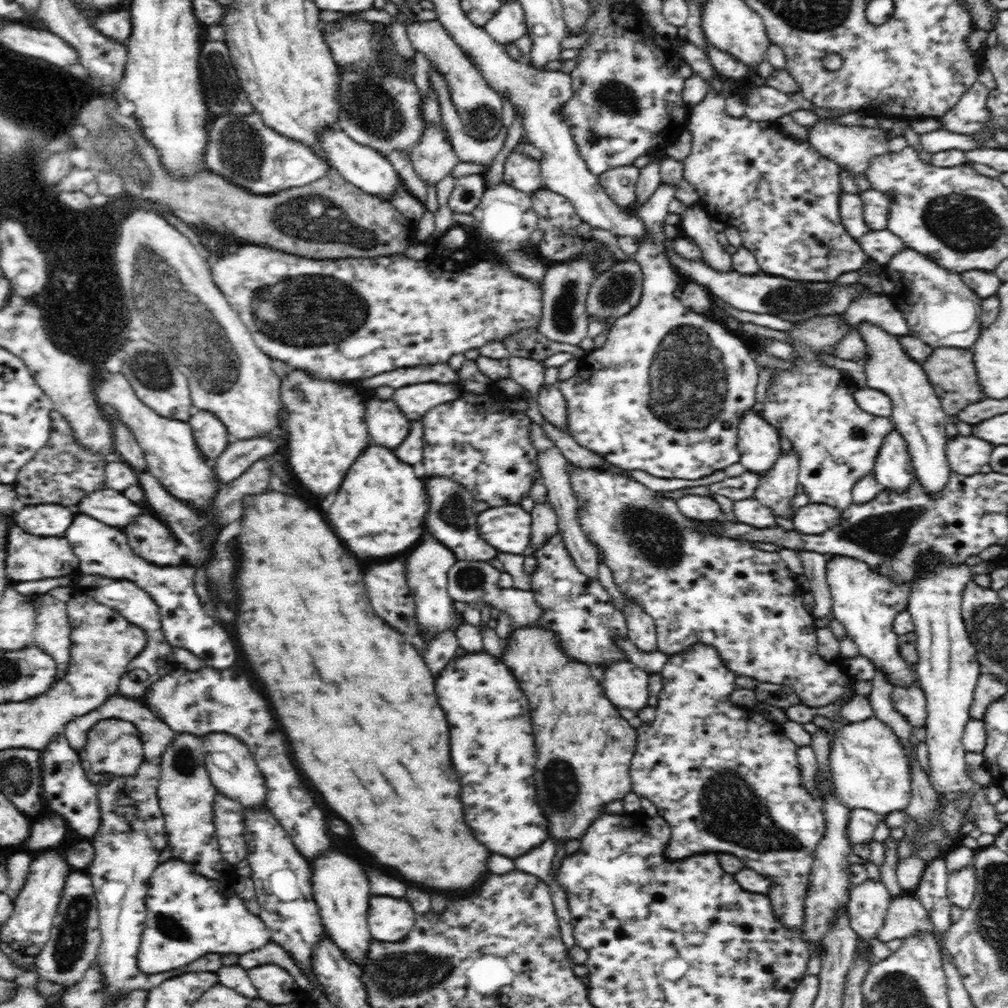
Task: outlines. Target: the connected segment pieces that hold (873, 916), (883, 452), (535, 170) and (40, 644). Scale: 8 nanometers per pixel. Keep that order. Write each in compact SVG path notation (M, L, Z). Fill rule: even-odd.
M868 878L862 884L850 888L846 909L850 927L858 934L856 951L862 957L874 960L874 963L877 959L873 956L868 942L870 938L877 938L877 932L885 921L891 899L888 888L881 879Z
M898 429L891 430L882 441L873 471L882 488L895 492L904 492L915 480L907 442Z
M510 150L504 162L503 181L520 192L532 194L543 186L539 160Z
M48 593L35 596L32 603L36 612L34 646L56 661L56 680L66 674L70 664L71 628L65 604Z

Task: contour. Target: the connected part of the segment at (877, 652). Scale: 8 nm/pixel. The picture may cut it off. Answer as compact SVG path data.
M845 556L829 558L826 578L832 597L832 612L836 620L846 628L860 649L860 654L872 661L872 665L886 673L886 679L895 687L917 684L914 665L908 664L899 653L899 634L894 630L893 620L901 610L907 608L911 594L910 584L894 582L889 576L878 574L865 562Z

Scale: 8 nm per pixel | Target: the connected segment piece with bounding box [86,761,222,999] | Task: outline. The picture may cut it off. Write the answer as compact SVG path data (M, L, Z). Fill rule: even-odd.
M152 761L142 762L138 768L138 774L134 776L118 777L102 782L98 789L98 802L101 810L100 828L92 840L94 847L94 858L90 866L86 868L93 882L93 889L99 911L100 936L102 940L98 946L96 961L100 965L103 973L104 991L110 999L121 997L133 990L144 989L149 991L158 986L161 982L186 974L186 972L216 972L222 968L220 954L205 954L198 958L196 962L190 962L188 966L164 974L145 974L138 967L137 956L141 945L141 938L147 917L147 906L145 898L150 886L149 880L156 867L160 864L160 852L166 848L166 836L164 836L164 817L158 802L158 782L160 780L161 769L159 764L152 764Z

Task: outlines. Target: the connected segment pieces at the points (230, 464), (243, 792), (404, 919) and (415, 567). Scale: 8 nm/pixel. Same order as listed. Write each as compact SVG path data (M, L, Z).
M269 436L246 438L246 440L231 439L224 452L214 460L215 477L219 484L225 486L244 474L254 462L277 453L282 440Z
M212 733L203 737L206 758L205 768L213 785L219 793L238 801L246 809L264 807L266 802L266 785L264 777L254 762L250 750L246 744L242 744L238 738L226 733Z
M390 896L369 898L368 926L373 939L398 942L413 929L418 916L406 900Z
M426 534L424 540L418 544L418 548L413 548L412 552L406 556L406 562L404 562L406 582L415 602L413 616L415 616L419 630L423 632L421 639L425 645L436 634L442 634L446 630L458 630L458 626L464 622L461 613L454 608L454 600L447 591L448 570L454 566L456 560L452 549L446 547L442 541L432 538L430 534Z

